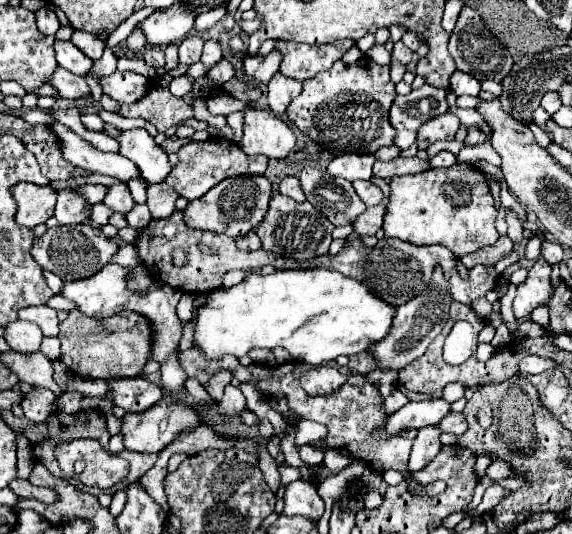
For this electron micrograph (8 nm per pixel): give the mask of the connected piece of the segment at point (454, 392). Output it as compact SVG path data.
M449 383L443 389L443 398L449 402L455 402L459 398L463 398L463 392L465 392L465 388L461 384Z

